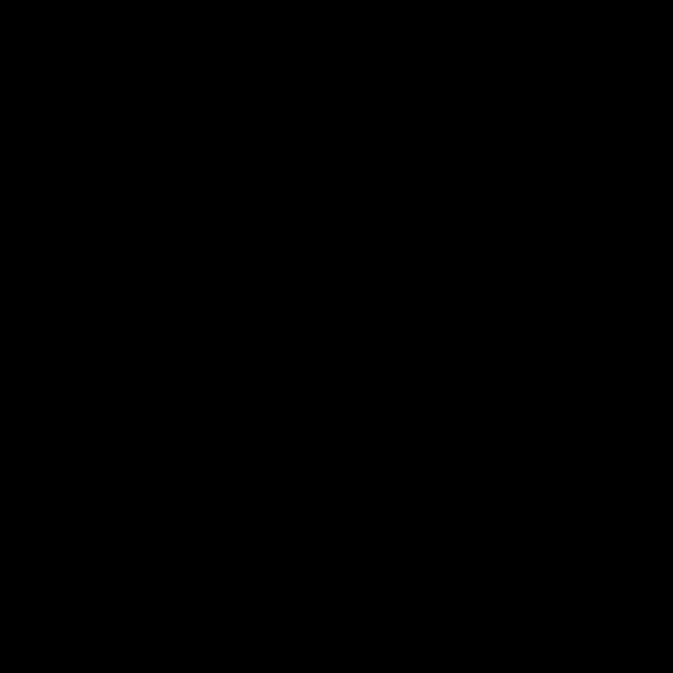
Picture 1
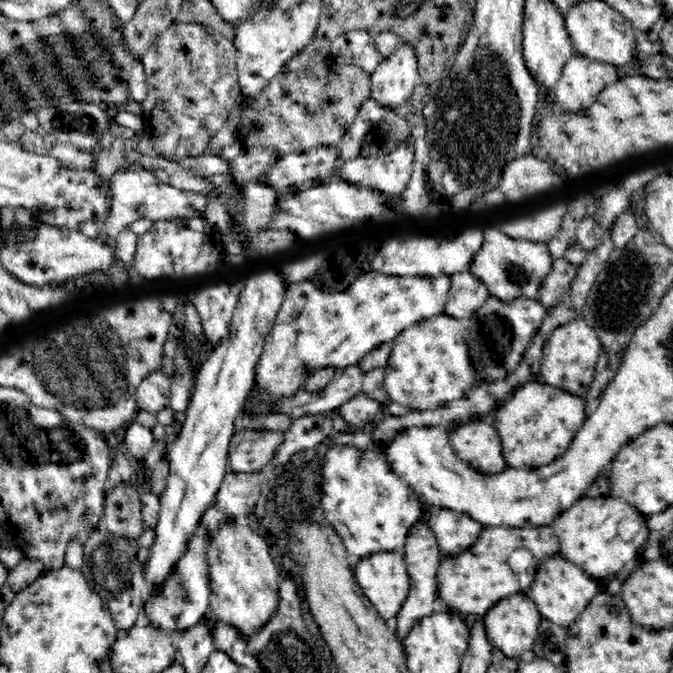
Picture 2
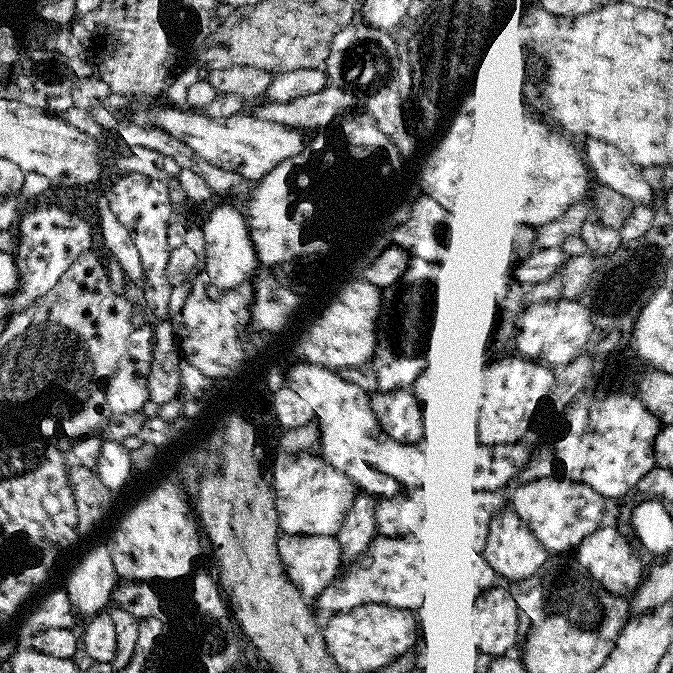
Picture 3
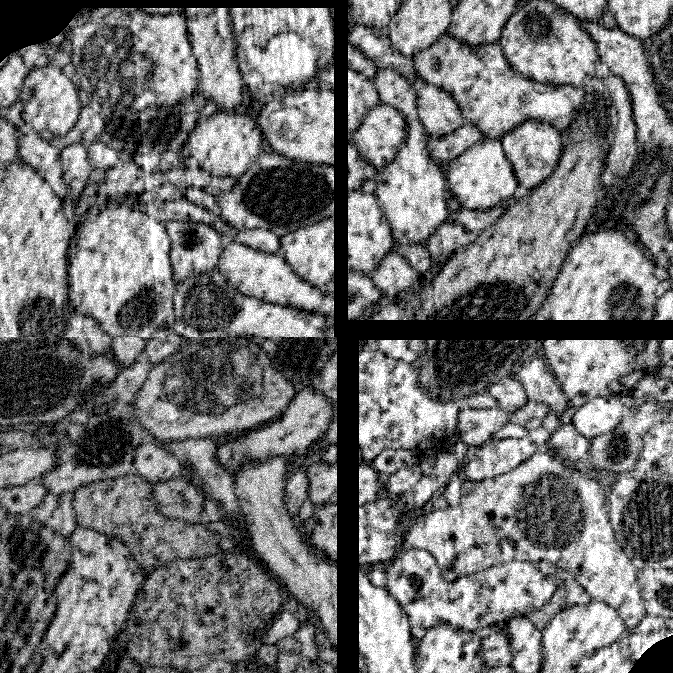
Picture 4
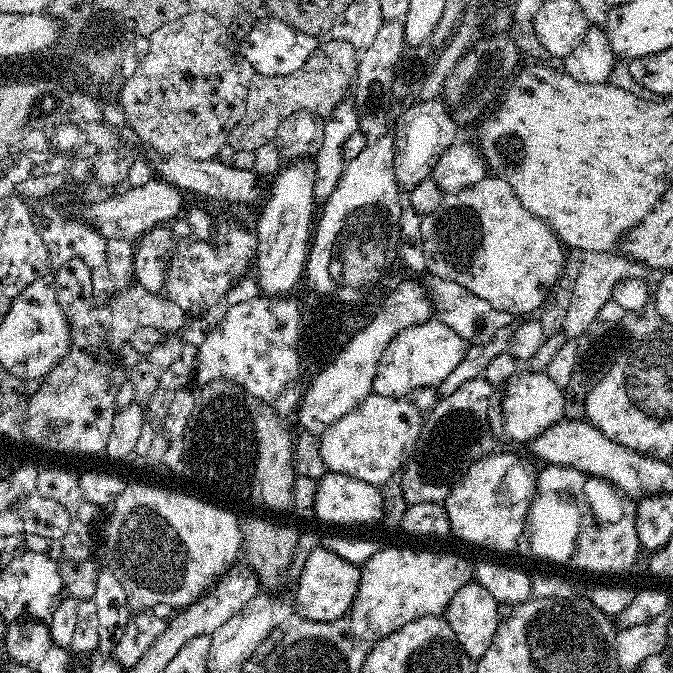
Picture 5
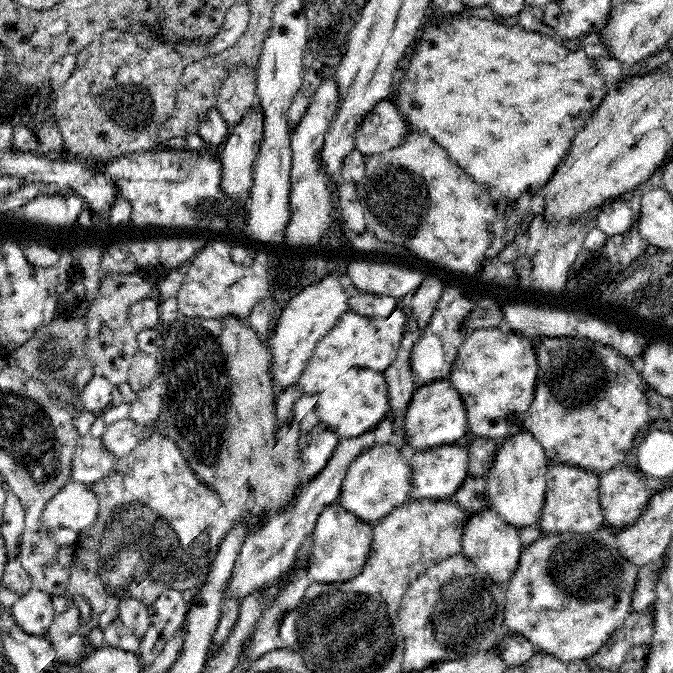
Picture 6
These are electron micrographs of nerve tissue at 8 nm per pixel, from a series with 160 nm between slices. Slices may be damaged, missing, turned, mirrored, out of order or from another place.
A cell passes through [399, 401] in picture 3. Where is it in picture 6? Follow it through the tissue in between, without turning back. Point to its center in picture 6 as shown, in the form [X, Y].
[436, 415]

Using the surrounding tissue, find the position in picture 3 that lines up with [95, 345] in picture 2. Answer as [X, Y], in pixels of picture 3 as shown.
[65, 357]

